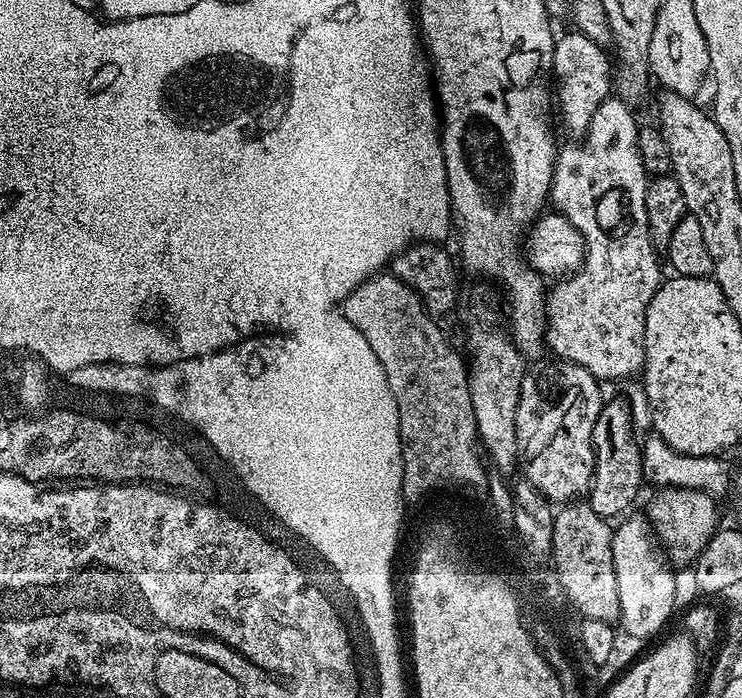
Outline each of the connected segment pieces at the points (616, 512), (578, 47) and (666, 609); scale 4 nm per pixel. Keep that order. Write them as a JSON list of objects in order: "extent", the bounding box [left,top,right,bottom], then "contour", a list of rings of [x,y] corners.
[{"extent":[590,403,645,518],"contour":[[[605,403],[594,426],[592,445],[596,448],[596,475],[590,489],[590,503],[599,516],[620,518],[640,492],[640,483],[645,483],[641,441],[636,441],[636,428],[632,425],[632,412],[624,404]]]},{"extent":[552,30,614,137],"contour":[[[569,30],[564,37],[556,40],[556,49],[552,55],[552,76],[554,77],[554,96],[558,101],[558,112],[560,108],[560,116],[564,119],[564,124],[573,132],[573,137],[583,137],[588,131],[590,122],[594,118],[594,114],[598,110],[598,106],[602,106],[604,100],[609,99],[610,93],[614,88],[614,64],[608,61],[608,56],[603,47],[600,47],[577,30]]]},{"extent":[612,515,676,640],"contour":[[[629,515],[619,521],[618,527],[612,534],[612,565],[616,571],[616,585],[618,586],[618,596],[620,598],[620,619],[624,624],[623,631],[629,637],[631,635],[636,640],[644,640],[647,636],[659,637],[660,631],[664,628],[664,623],[672,616],[672,611],[676,608],[676,576],[672,573],[673,565],[662,547],[653,525],[647,519],[640,516]]]}]

